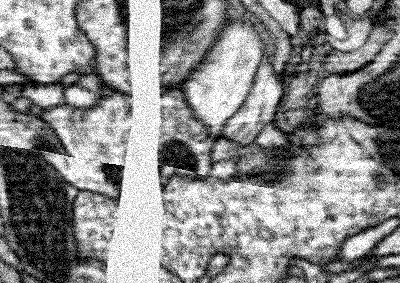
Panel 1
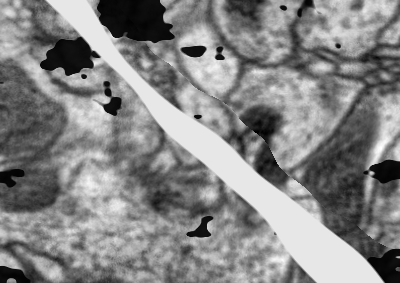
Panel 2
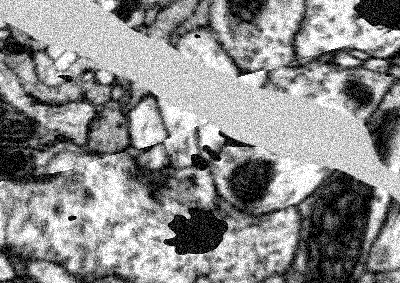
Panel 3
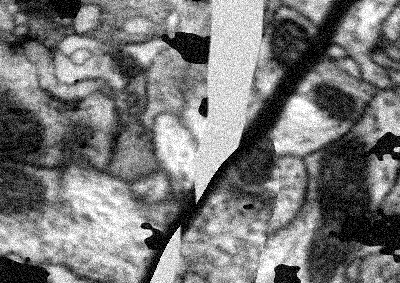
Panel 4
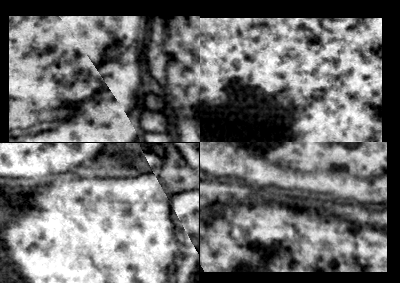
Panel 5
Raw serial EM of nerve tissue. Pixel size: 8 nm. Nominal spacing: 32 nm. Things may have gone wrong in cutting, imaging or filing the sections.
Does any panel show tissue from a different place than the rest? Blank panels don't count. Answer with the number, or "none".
5

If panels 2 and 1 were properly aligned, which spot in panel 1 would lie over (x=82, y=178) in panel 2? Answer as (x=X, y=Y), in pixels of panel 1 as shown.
(x=355, y=150)

